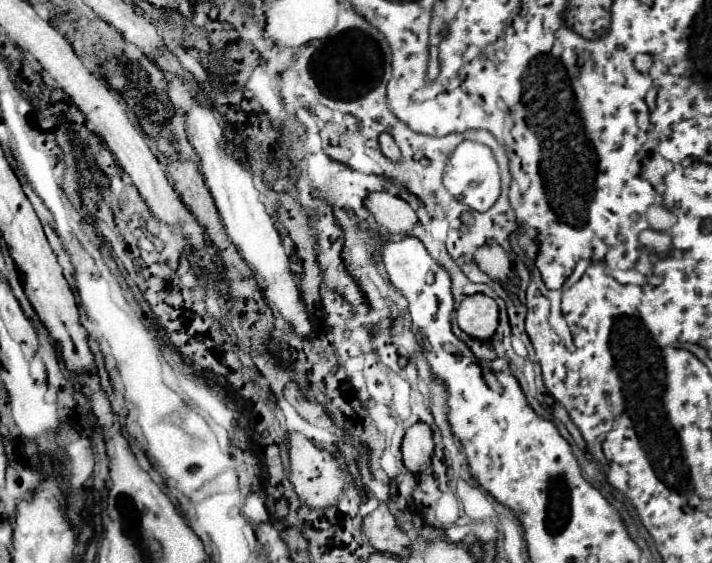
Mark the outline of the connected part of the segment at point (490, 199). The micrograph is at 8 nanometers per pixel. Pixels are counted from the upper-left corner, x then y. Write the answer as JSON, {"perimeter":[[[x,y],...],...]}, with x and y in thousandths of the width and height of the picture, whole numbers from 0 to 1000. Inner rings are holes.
{"perimeter":[[[666,249],[646,252],[624,298],[624,330],[638,352],[649,355],[660,369],[671,377],[685,373],[702,348],[702,309],[699,309],[699,291],[694,284],[691,266],[683,256],[674,256]]]}

